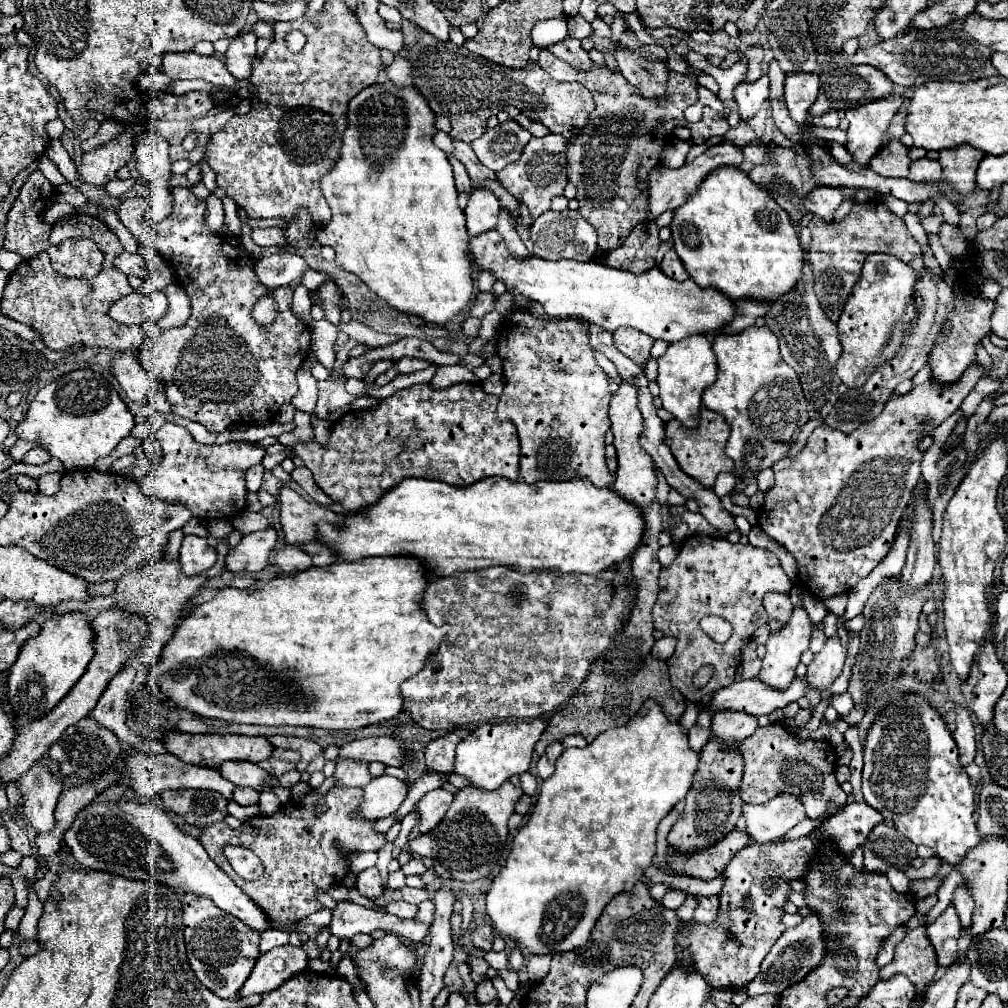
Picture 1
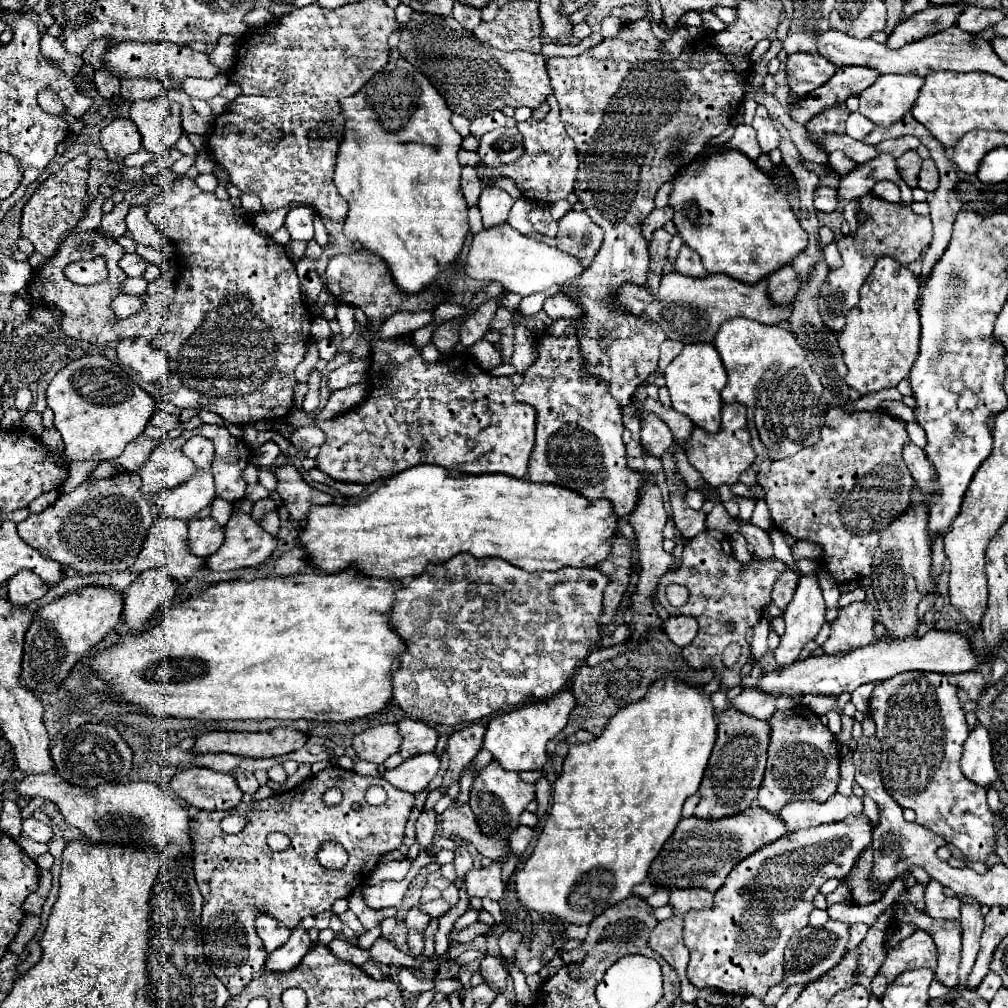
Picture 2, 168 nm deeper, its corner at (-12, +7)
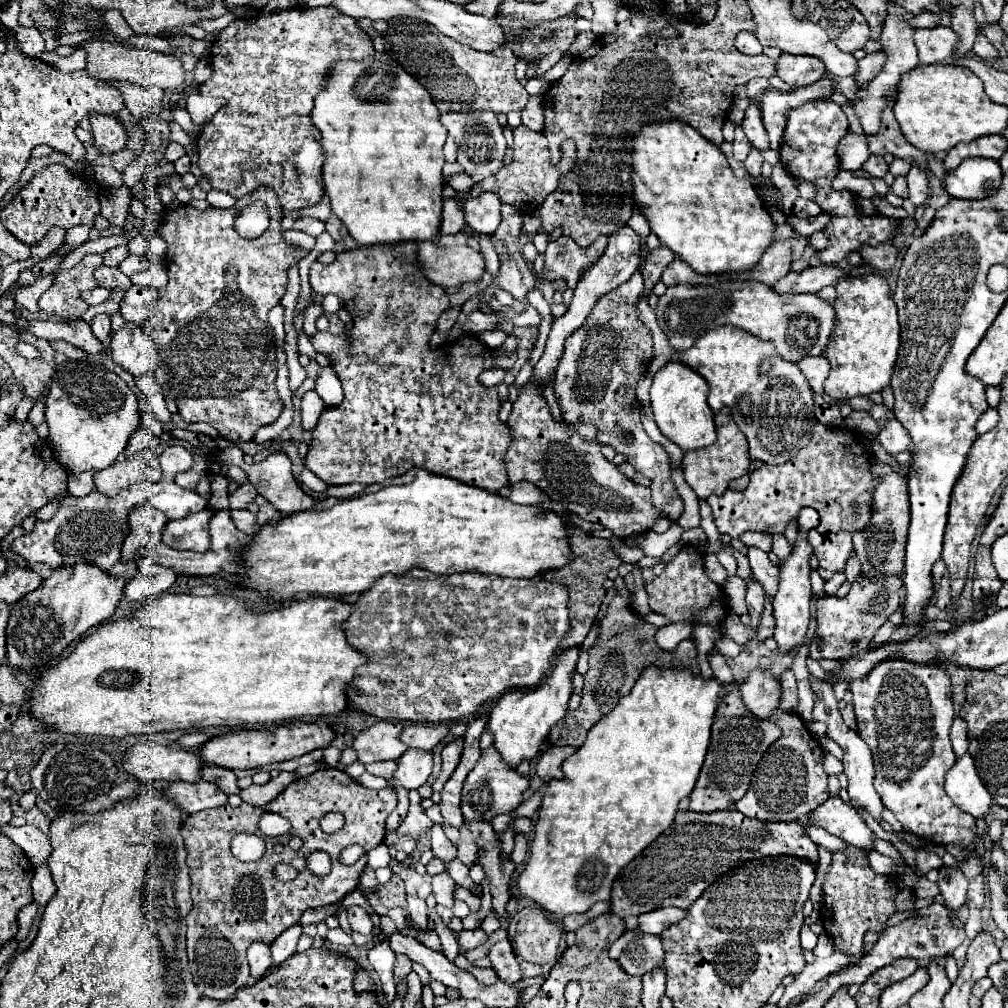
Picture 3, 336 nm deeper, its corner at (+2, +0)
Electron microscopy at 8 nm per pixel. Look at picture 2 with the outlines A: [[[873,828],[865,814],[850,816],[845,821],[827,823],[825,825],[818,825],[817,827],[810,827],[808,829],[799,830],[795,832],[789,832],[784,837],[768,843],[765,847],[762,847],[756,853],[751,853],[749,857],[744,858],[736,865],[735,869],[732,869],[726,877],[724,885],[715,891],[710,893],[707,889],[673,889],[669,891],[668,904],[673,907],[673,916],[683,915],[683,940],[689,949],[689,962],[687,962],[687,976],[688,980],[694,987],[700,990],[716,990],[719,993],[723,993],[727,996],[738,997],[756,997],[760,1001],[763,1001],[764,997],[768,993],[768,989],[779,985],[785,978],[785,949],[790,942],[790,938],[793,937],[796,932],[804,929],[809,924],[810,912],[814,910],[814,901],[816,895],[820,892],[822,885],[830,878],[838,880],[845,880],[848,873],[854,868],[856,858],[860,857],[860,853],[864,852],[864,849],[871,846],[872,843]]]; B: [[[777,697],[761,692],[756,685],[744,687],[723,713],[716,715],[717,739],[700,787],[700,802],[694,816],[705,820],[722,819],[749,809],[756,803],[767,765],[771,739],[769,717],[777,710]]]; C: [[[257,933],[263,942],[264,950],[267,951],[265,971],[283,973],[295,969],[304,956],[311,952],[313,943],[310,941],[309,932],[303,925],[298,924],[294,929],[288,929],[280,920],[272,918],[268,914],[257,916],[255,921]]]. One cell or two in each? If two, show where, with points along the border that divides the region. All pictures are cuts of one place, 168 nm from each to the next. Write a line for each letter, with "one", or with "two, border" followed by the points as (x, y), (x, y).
A: two, border (715, 893), (713, 895), (714, 903), (711, 907), (691, 909), (684, 915)
B: two, border (730, 705), (757, 719), (767, 720)
C: two, border (291, 930), (285, 942), (267, 954)

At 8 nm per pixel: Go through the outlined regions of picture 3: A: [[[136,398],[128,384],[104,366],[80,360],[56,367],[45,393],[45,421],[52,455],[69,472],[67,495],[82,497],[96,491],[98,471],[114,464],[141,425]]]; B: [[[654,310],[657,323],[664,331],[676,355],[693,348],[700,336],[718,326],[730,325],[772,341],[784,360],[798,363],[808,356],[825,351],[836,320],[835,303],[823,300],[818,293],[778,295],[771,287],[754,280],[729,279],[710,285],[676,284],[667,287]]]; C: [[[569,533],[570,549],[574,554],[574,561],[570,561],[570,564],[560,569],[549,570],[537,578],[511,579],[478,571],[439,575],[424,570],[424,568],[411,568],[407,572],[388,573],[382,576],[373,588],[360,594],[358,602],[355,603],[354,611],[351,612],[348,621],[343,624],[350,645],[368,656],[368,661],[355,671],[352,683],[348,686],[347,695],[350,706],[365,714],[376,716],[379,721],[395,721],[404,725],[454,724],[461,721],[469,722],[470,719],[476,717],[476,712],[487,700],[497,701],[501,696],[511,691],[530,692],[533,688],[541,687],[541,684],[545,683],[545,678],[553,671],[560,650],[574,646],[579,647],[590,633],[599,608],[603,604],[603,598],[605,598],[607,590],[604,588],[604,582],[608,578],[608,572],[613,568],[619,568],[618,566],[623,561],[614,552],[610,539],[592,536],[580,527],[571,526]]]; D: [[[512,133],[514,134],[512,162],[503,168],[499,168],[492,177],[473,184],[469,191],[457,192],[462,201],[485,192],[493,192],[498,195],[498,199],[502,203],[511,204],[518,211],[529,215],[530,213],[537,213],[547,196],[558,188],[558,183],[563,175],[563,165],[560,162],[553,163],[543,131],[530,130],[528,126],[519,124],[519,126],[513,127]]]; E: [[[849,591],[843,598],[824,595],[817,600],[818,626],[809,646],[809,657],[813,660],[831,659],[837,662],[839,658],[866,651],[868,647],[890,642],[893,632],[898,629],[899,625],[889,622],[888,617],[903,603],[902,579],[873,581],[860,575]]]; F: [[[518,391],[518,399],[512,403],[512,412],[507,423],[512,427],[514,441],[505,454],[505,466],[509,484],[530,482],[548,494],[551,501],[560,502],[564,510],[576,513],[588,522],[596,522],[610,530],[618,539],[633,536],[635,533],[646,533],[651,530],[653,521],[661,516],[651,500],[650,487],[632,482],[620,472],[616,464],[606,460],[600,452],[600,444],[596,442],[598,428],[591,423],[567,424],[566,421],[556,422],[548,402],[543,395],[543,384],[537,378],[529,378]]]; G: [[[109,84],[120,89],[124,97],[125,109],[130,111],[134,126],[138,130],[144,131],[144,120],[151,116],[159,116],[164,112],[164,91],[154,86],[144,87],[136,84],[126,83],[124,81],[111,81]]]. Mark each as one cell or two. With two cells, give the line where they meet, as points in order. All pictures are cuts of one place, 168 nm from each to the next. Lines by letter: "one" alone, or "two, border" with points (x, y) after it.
A: two, border (97, 471), (95, 469), (87, 469), (69, 475)
B: one
C: two, border (541, 577), (562, 583), (567, 588), (569, 629), (560, 641), (561, 648)
D: one
E: two, border (887, 620), (875, 632), (869, 646)
F: one
G: one

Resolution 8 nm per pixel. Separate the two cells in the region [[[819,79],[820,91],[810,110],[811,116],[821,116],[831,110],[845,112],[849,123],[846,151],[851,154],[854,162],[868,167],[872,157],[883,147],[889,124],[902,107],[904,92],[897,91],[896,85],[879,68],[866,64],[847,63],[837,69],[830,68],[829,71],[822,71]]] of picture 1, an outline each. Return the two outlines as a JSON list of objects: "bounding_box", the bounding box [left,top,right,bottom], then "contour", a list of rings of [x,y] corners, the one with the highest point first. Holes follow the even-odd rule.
[{"bounding_box":[810,63,897,116],"contour":[[[847,63],[837,69],[830,68],[829,71],[822,71],[819,79],[820,91],[810,110],[811,116],[821,116],[831,110],[845,112],[851,108],[868,104],[869,101],[878,101],[892,96],[897,92],[896,85],[885,76],[884,72],[866,64]]]},{"bounding_box":[845,91,904,167],"contour":[[[897,91],[892,96],[845,111],[849,123],[845,148],[854,162],[868,167],[872,157],[878,154],[889,124],[902,107],[903,95],[904,92]]]}]

